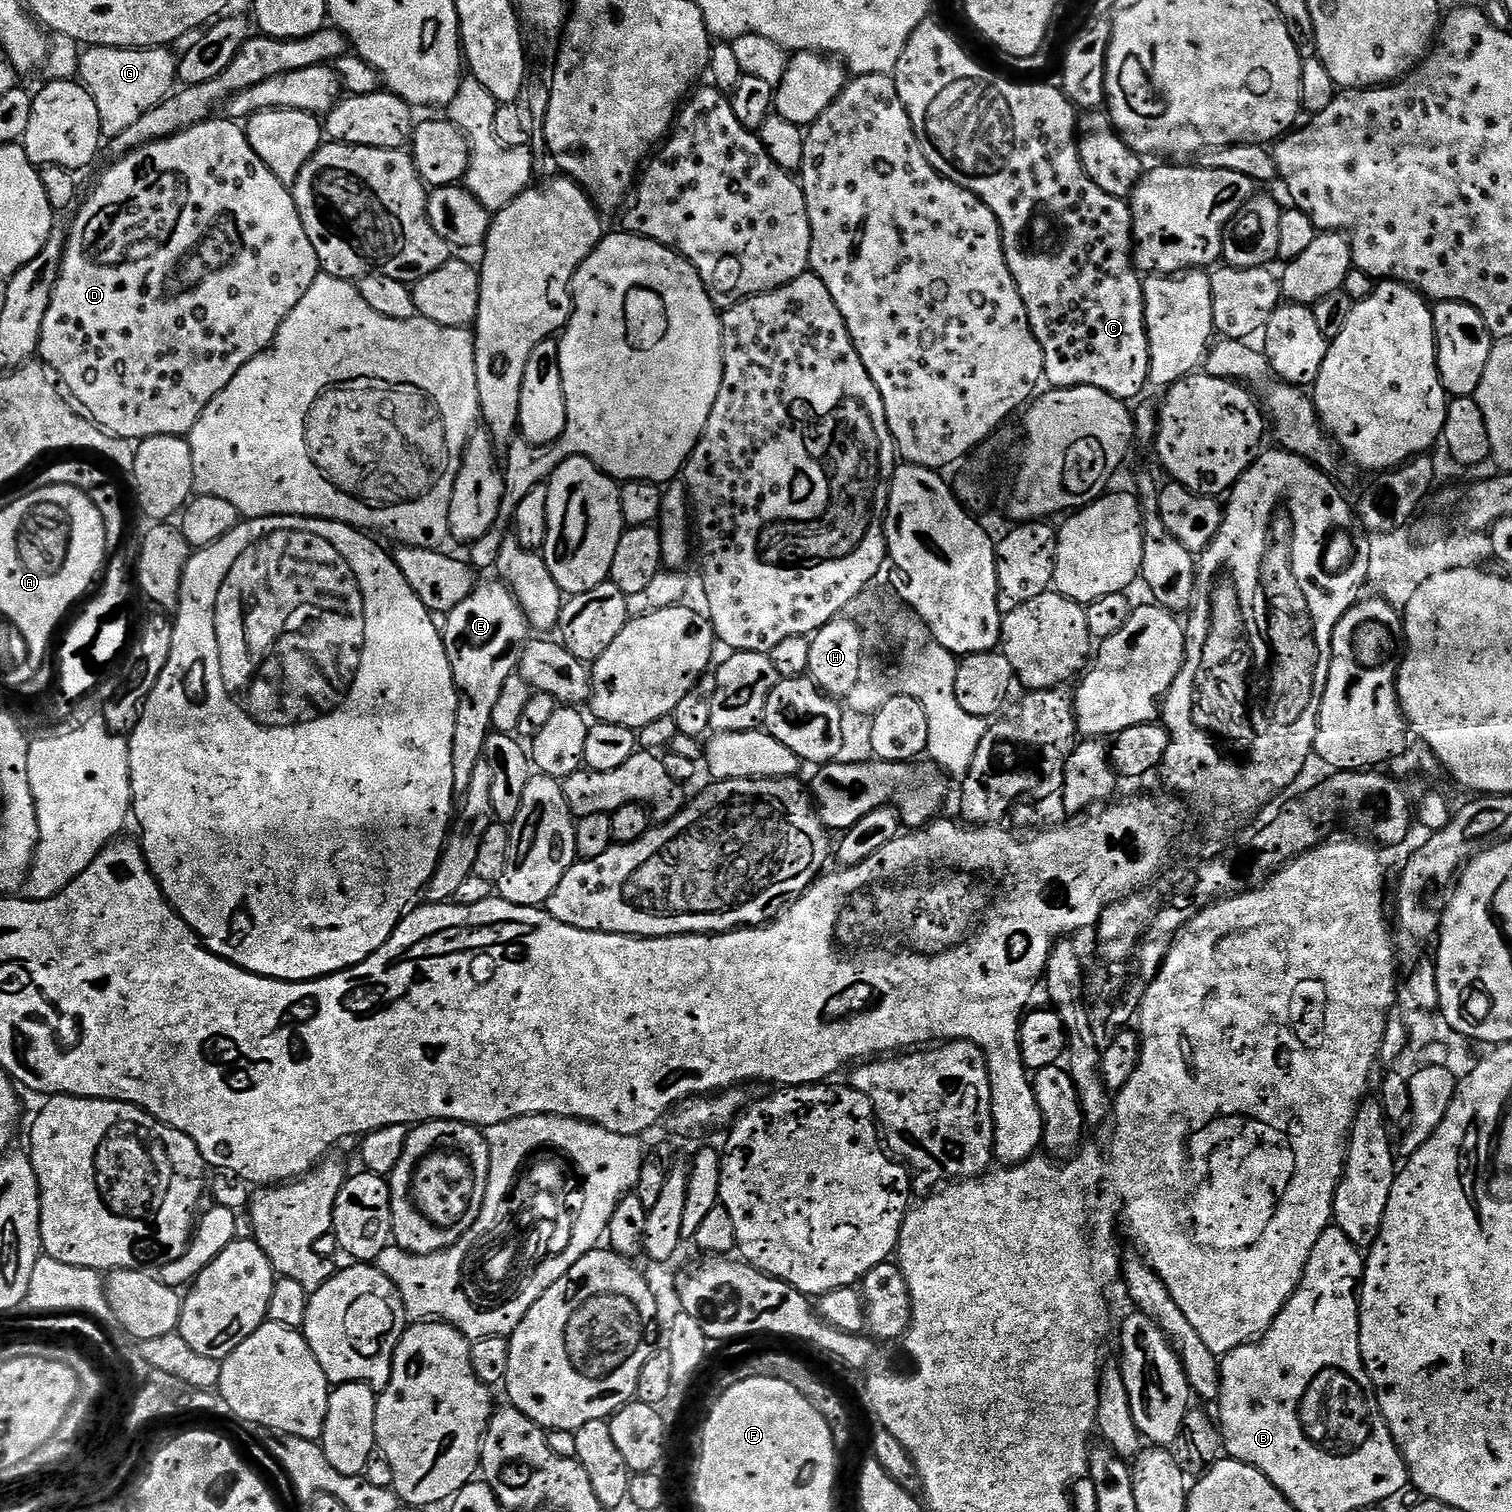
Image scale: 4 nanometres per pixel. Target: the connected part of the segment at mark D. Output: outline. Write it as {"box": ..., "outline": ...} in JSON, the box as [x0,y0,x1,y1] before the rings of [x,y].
{"box":[38,118,322,442],"outline":[[[227,118],[203,120],[201,124],[187,128],[185,132],[168,136],[164,140],[155,140],[153,144],[143,144],[141,148],[135,148],[133,152],[127,152],[124,156],[113,159],[111,162],[113,164],[101,174],[100,181],[93,186],[92,193],[85,198],[84,205],[82,205],[82,200],[79,207],[75,209],[77,212],[76,217],[72,220],[72,229],[67,229],[64,257],[60,263],[60,277],[54,286],[54,294],[50,298],[50,308],[46,310],[46,322],[42,322],[38,356],[43,363],[51,366],[59,374],[61,385],[66,389],[67,395],[87,413],[92,423],[99,424],[108,435],[114,436],[118,440],[133,442],[155,436],[187,437],[188,433],[192,431],[192,427],[198,422],[202,410],[206,410],[206,406],[210,406],[210,402],[218,393],[226,390],[226,386],[234,378],[234,374],[238,374],[238,370],[242,370],[242,366],[246,366],[246,362],[250,362],[257,354],[265,352],[272,345],[272,339],[278,334],[282,322],[286,322],[290,310],[294,310],[294,306],[298,306],[298,302],[302,302],[302,294],[306,294],[306,290],[310,290],[316,277],[321,275],[322,269],[318,262],[318,254],[314,254],[314,246],[310,246],[310,238],[306,238],[306,226],[302,226],[296,199],[292,196],[289,185],[278,182],[278,178],[274,178],[274,174],[270,174],[266,162],[262,162],[262,158],[258,158],[258,154],[254,154],[248,141],[247,131],[237,121]]]}

